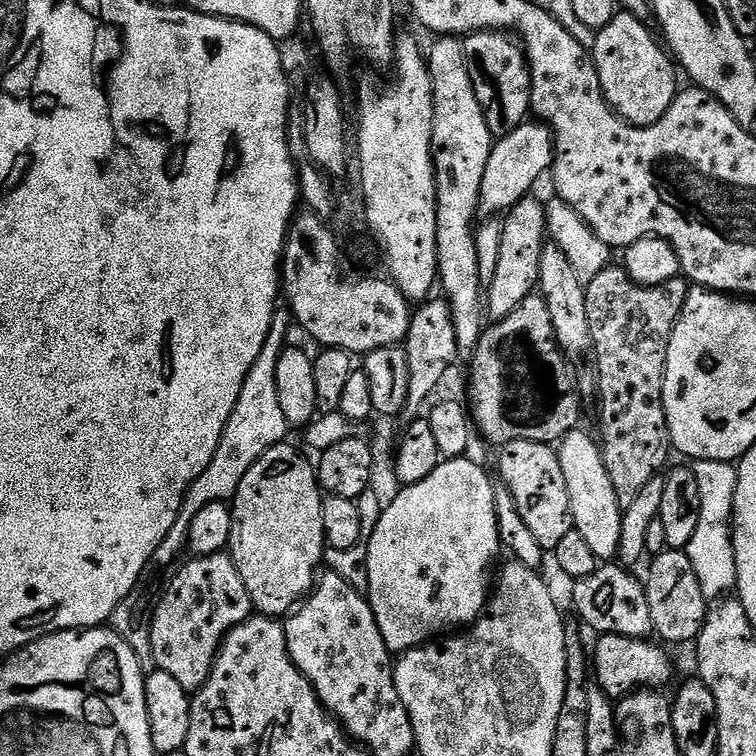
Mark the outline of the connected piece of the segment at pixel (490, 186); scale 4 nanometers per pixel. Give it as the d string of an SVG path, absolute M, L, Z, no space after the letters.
M526 122L510 134L493 143L490 162L486 162L486 175L482 178L480 211L485 217L496 218L507 214L517 202L533 191L540 176L547 177L552 167L552 129L543 122Z

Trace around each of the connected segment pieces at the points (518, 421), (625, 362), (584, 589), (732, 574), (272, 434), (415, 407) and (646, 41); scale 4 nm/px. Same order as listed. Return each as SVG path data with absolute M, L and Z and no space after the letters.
M533 294L527 296L509 316L489 323L480 336L480 341L478 342L475 352L471 353L470 360L472 360L472 373L468 376L468 396L472 399L472 404L470 403L470 419L474 425L475 431L479 433L479 435L481 432L493 446L518 442L519 440L555 445L557 442L563 440L567 432L575 432L581 427L580 403L582 403L582 397L578 390L576 370L569 364L568 359L564 357L564 353L561 352L558 346L556 334L554 332L554 322L550 322L550 310L546 310L546 302L540 295Z
M623 266L604 268L598 278L586 285L586 315L590 318L590 334L594 338L600 387L600 453L606 462L610 482L614 482L614 494L618 494L618 502L623 509L629 508L638 499L638 493L665 471L668 452L673 451L664 405L666 354L670 350L674 326L684 315L689 291L689 281L684 278L662 282L662 286L642 286L630 278Z
M606 562L594 574L574 585L574 606L581 623L597 635L616 635L643 640L653 635L650 602L646 598L643 581L632 576L629 569L614 562Z
M700 458L697 461L697 464L691 465L691 470L698 482L698 527L694 529L694 538L690 538L686 551L690 566L694 566L694 574L698 574L702 594L709 602L716 602L727 597L736 587L738 566L734 562L732 511L734 494L738 490L738 468L735 463L726 460Z
M279 305L271 320L270 334L263 343L262 351L258 359L250 368L245 382L242 384L242 391L235 403L234 411L230 414L230 421L226 424L222 438L219 439L218 448L214 452L214 458L199 478L191 484L190 490L184 495L182 506L179 508L178 518L174 520L166 538L146 564L145 570L139 576L133 590L116 608L110 626L119 637L127 642L135 652L139 660L140 669L145 674L157 669L153 660L153 646L150 645L150 626L153 625L153 614L158 602L164 596L168 584L175 578L182 564L185 563L188 554L188 540L190 525L194 517L206 505L227 503L236 496L238 486L242 478L246 476L258 458L273 448L276 444L283 443L287 439L287 432L290 432L290 425L286 422L282 412L281 402L278 401L277 374L278 358L287 347L290 328L294 326L294 317L287 305Z
M429 299L427 303L413 311L408 339L402 345L411 372L411 387L408 389L408 401L402 413L403 419L406 418L405 421L408 422L417 419L425 411L426 405L433 399L431 396L435 394L436 387L443 382L444 375L451 370L452 363L461 355L458 350L456 335L454 334L452 307L448 305L447 299L439 299Z
M617 11L616 17L597 31L596 41L590 49L592 61L598 70L598 82L609 106L635 128L657 124L666 114L666 110L670 110L678 91L677 65L662 47L661 41L652 37L648 26L634 14Z

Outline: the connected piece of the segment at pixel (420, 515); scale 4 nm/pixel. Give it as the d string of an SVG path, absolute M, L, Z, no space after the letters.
M468 459L444 460L434 470L434 474L430 474L430 478L422 478L422 482L401 487L399 489L401 492L389 504L387 501L386 507L381 511L378 526L374 526L374 534L367 537L368 591L366 595L368 605L374 610L374 618L378 622L378 630L382 630L382 638L386 642L389 652L393 654L403 654L412 648L418 648L422 644L435 641L445 634L455 633L459 629L456 628L459 624L464 624L463 626L475 624L484 615L484 609L488 606L490 585L494 580L494 569L497 567L496 555L502 552L500 535L498 534L498 514L494 508L496 484L494 480L491 480L484 473L482 465L475 464L474 461Z

